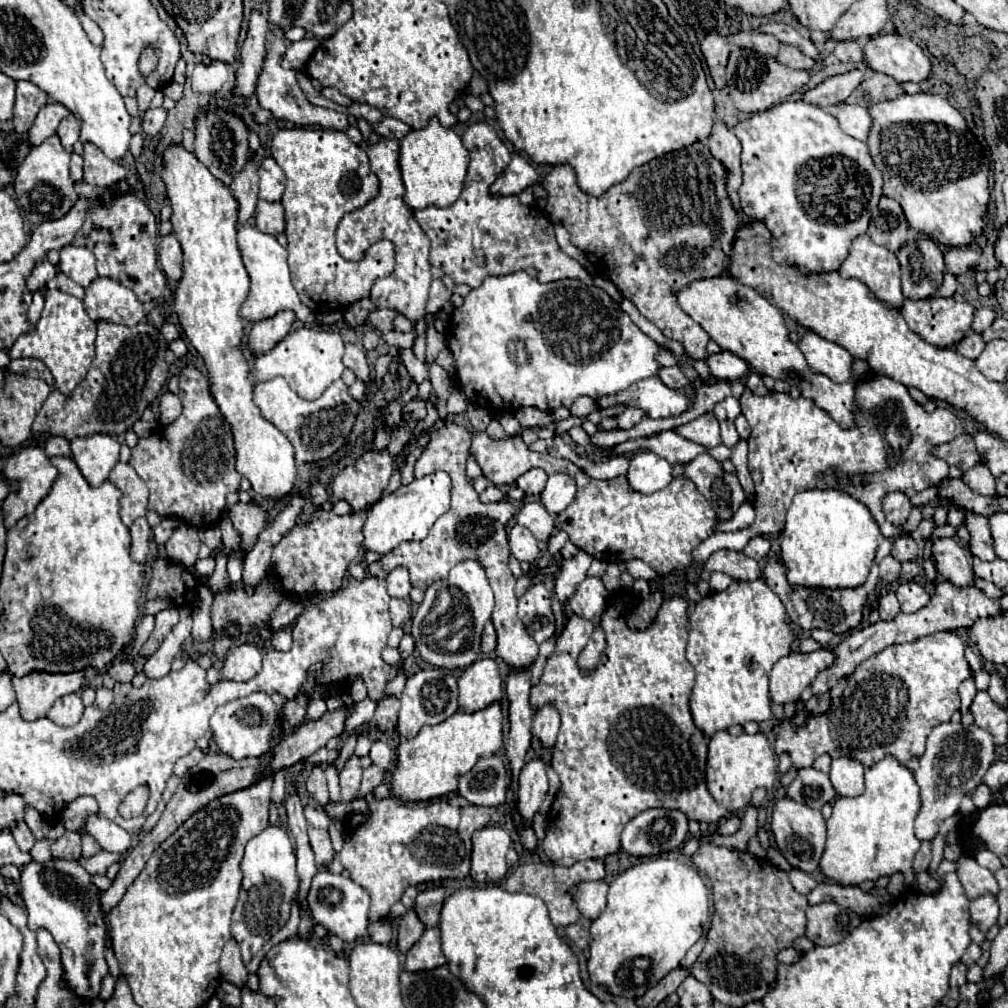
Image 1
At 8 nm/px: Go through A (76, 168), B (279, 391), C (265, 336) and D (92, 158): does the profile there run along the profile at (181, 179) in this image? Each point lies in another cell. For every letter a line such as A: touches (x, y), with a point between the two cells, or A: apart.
A: apart
B: touches (274, 425)
C: touches (244, 336)
D: apart

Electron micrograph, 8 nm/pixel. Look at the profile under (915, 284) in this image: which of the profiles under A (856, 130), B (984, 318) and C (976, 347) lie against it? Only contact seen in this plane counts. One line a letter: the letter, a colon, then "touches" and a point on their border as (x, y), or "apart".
A: apart
B: apart
C: apart

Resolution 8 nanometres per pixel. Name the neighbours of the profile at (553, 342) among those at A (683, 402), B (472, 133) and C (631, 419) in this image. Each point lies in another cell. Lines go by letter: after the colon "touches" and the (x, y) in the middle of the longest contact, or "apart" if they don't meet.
A: touches (628, 386)
B: touches (534, 277)
C: apart

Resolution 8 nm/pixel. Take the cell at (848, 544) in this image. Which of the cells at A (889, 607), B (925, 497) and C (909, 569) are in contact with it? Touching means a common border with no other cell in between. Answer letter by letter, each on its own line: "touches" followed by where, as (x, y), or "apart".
A: apart
B: apart
C: apart

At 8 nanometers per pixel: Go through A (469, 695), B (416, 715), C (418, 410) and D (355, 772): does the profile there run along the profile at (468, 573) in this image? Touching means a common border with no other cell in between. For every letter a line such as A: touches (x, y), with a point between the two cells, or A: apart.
A: touches (470, 665)
B: touches (440, 667)
C: apart
D: apart

